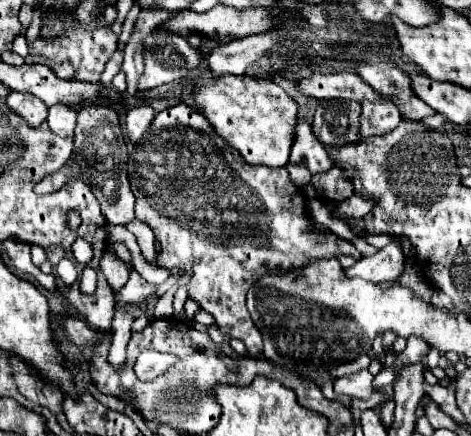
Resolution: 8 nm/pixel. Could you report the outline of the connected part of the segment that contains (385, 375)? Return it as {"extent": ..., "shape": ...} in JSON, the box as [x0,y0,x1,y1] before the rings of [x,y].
{"extent":[376,367,396,389],"shape":[[[383,367],[381,371],[376,375],[376,389],[382,389],[386,386],[391,385],[395,380],[396,373],[396,367]]]}

